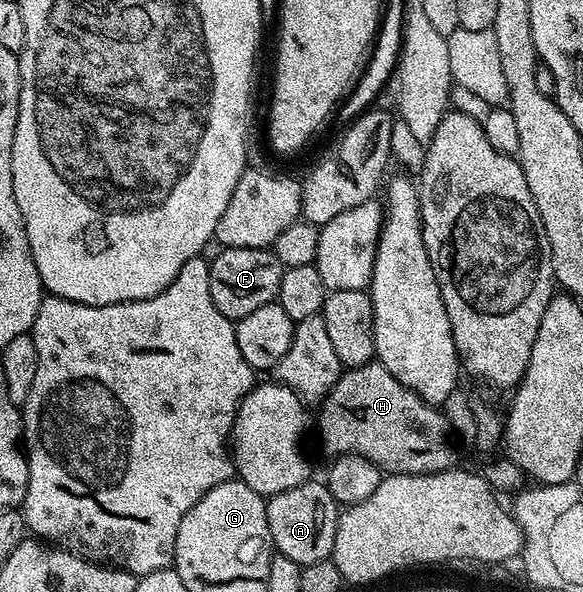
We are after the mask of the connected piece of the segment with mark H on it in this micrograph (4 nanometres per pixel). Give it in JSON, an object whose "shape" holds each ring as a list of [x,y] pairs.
{"shape":[[[378,361],[346,368],[337,385],[323,398],[318,411],[319,439],[324,453],[330,457],[367,455],[371,435],[395,435],[394,474],[432,475],[456,466],[456,440],[446,414],[436,404],[426,403],[417,393],[401,385]]]}

